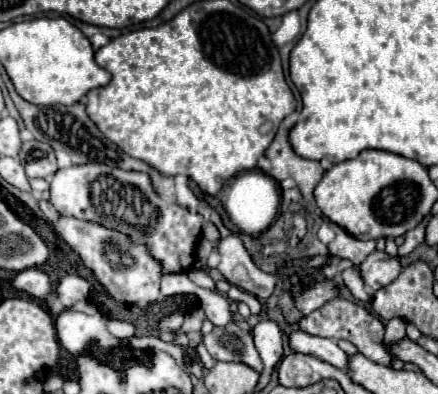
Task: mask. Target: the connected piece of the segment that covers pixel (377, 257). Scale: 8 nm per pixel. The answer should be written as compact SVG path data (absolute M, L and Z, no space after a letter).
M375 250L367 256L367 260L361 264L361 278L367 286L373 290L379 290L393 282L401 272L401 260L399 256L389 256L387 252Z

